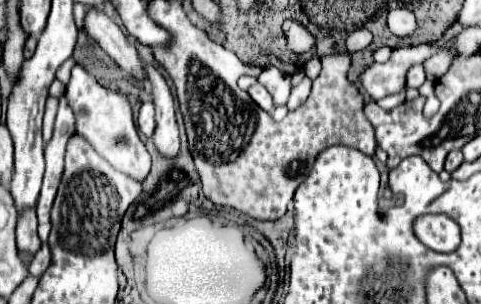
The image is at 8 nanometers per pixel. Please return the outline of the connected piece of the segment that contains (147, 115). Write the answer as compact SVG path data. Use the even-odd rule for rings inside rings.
M145 102L145 104L141 106L137 124L139 124L139 130L141 130L147 138L153 136L153 130L155 130L155 110L153 110L153 102Z

